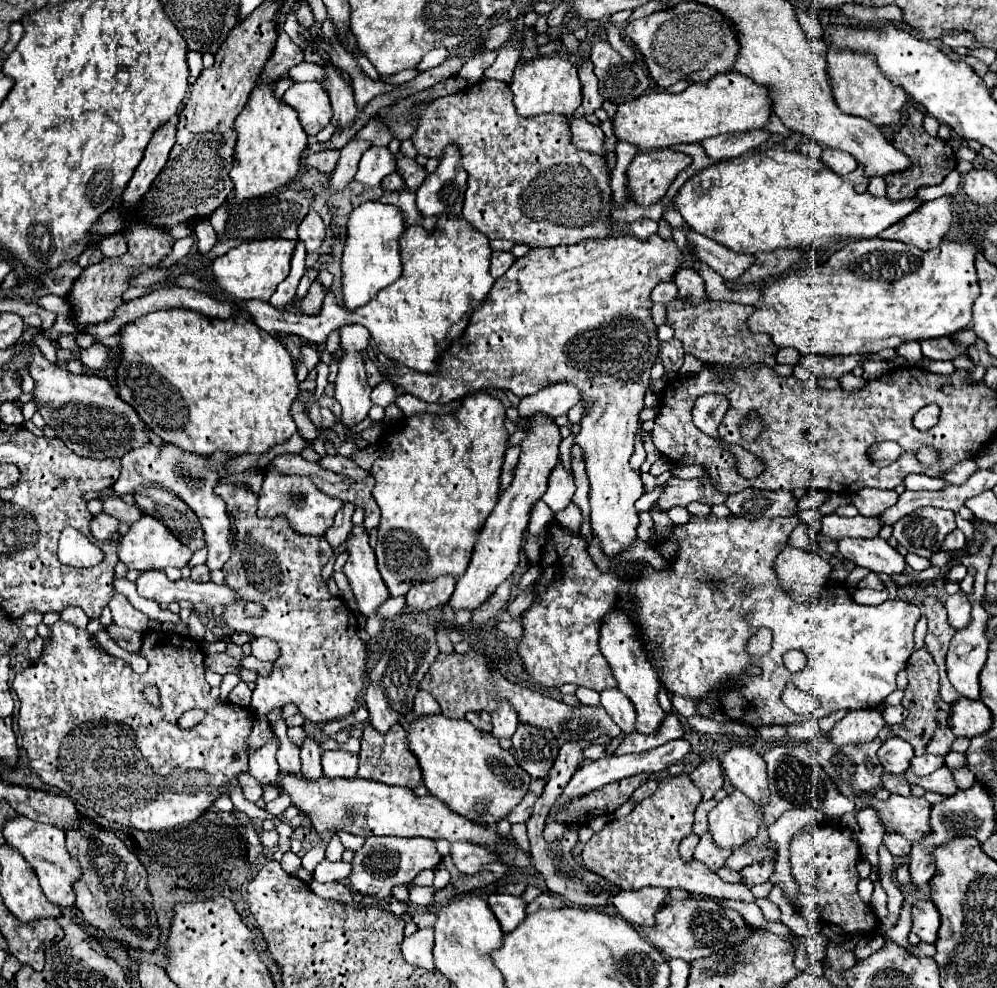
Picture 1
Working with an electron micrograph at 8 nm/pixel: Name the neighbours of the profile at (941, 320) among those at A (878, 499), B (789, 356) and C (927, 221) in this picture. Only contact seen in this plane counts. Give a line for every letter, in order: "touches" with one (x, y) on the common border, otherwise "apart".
A: apart
B: touches (791, 348)
C: touches (911, 244)

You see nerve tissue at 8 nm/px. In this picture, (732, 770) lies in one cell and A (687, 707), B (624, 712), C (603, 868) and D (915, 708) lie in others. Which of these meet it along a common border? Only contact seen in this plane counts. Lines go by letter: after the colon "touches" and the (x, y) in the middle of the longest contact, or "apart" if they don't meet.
A: apart
B: apart
C: apart
D: apart

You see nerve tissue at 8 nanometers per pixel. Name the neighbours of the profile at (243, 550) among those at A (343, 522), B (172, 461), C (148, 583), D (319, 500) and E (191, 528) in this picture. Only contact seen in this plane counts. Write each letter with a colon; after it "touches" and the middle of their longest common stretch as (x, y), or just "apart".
A: touches (328, 543)
B: touches (229, 522)
C: touches (233, 593)
D: touches (286, 520)
E: apart

